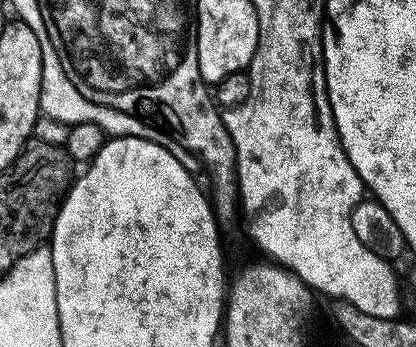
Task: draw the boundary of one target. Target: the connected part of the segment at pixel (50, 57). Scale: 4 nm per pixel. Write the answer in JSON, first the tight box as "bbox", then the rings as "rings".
{"bbox":[38,30,170,147],"rings":[[[41,30],[38,34],[38,49],[42,49],[42,85],[40,86],[40,110],[45,116],[49,115],[56,123],[93,123],[103,127],[109,136],[138,137],[151,143],[157,143],[163,147],[168,147],[170,143],[170,133],[166,129],[140,118],[138,115],[131,115],[125,111],[119,111],[106,105],[98,105],[90,101],[90,97],[82,97],[78,93],[78,88],[74,86],[74,81],[66,77],[66,69],[62,69],[62,61],[58,57],[58,49],[54,49],[54,41],[50,41],[50,33]]]}

